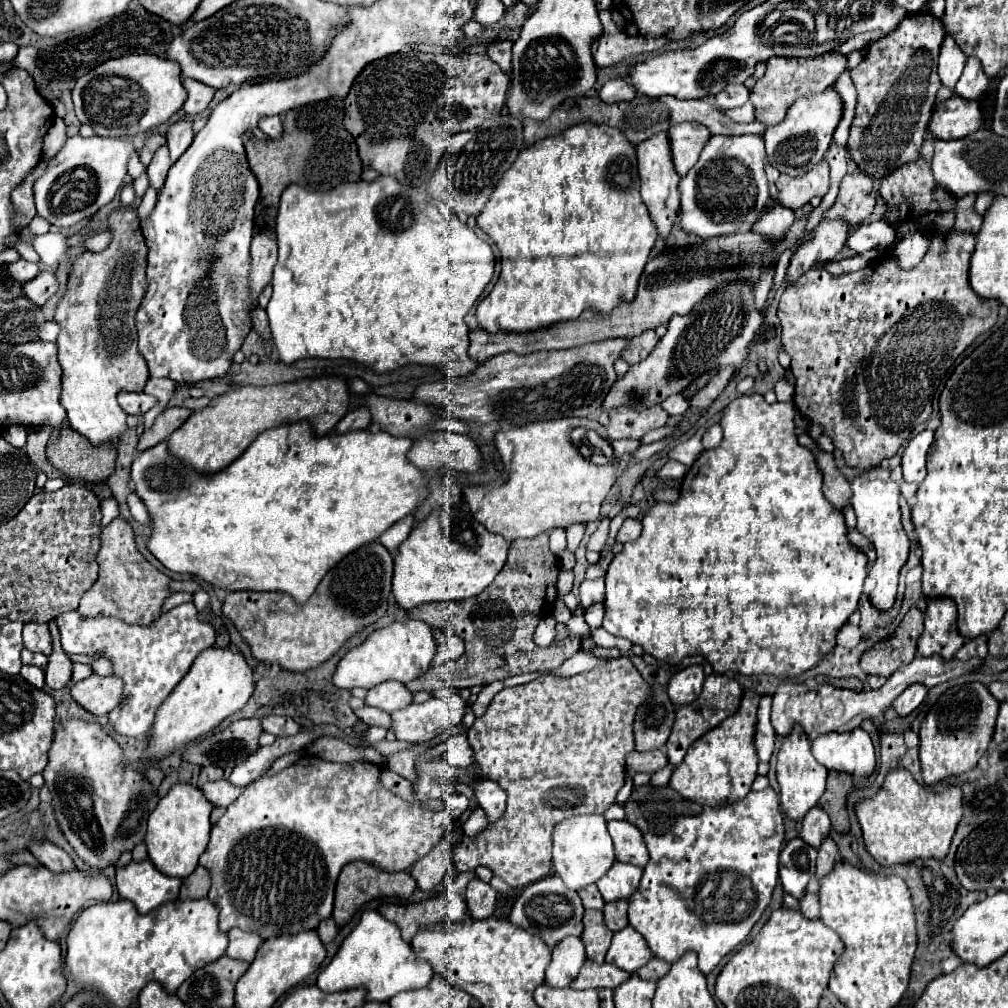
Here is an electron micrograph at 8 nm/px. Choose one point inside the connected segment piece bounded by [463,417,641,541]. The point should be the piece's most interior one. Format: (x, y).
(547, 484)

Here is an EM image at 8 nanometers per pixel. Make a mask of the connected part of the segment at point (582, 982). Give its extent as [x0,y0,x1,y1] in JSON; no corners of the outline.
[571,963,631,989]

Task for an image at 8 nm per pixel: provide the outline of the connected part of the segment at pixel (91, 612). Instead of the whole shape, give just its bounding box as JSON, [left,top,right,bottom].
[77,517,173,623]

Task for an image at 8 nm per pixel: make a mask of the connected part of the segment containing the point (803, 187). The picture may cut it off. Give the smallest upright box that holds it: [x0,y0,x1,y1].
[777,161,829,209]

